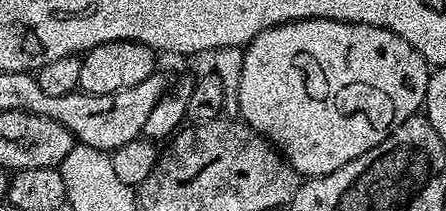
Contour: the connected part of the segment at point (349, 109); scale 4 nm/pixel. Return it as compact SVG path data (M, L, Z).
M306 17L302 21L287 21L285 25L275 25L273 29L262 30L246 46L243 53L244 62L240 65L240 82L236 85L236 101L240 104L241 113L239 116L255 133L259 133L265 140L271 142L285 161L288 161L305 178L321 177L330 171L338 171L338 167L378 147L378 143L382 143L382 139L389 137L406 118L417 116L424 108L430 66L418 50L410 47L410 43L406 43L406 39L394 35L394 31L389 29L349 21L331 21L325 17Z

